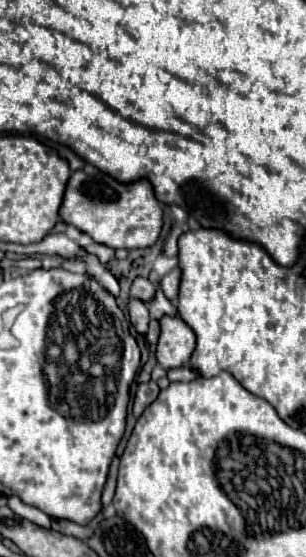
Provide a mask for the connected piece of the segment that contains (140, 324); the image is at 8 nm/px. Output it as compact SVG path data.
M138 299L130 301L130 323L140 335L148 331L148 307Z

